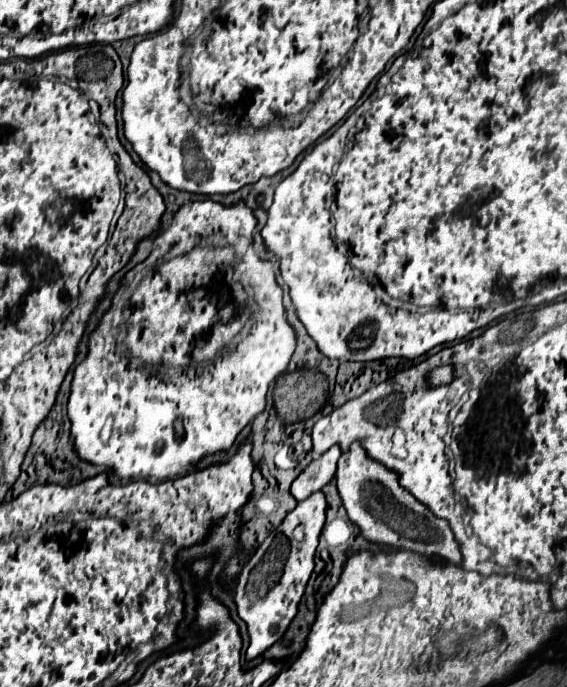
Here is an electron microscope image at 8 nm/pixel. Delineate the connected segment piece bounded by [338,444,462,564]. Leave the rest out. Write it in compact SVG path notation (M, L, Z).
M352 444L350 452L344 452L338 460L338 492L346 512L362 512L362 536L366 540L404 548L420 556L444 556L460 564L462 556L448 522L430 514L424 504L398 484L398 476L372 462L360 444Z

